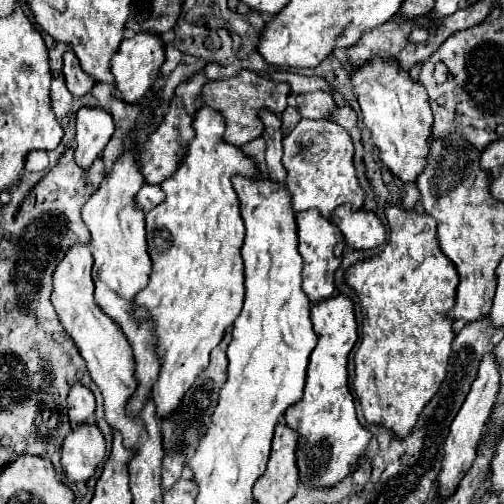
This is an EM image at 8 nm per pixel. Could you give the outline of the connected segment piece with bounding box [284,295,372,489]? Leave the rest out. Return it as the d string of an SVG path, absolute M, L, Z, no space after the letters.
M334 295L312 305L312 323L318 345L310 355L304 397L284 413L286 425L300 433L298 469L300 481L326 489L342 481L360 461L372 437L356 417L356 401L348 387L348 355L358 341L354 303L348 295Z

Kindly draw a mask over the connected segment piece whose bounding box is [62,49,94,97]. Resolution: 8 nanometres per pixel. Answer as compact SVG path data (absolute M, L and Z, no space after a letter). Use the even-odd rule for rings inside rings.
M66 49L64 53L64 79L66 79L66 87L74 97L84 97L90 93L90 89L94 87L92 77L88 77L88 73L82 71L76 55L72 53L72 49Z

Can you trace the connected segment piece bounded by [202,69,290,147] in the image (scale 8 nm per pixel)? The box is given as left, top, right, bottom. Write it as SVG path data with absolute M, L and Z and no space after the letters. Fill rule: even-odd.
M240 71L240 75L230 77L230 79L220 79L220 81L208 81L202 89L202 97L204 103L208 103L208 107L218 109L224 119L226 119L226 133L224 133L224 141L242 147L248 141L260 137L264 133L264 123L260 119L260 109L268 109L276 115L284 113L286 109L286 99L290 95L290 85L288 83L274 83L268 81L264 77L260 77L254 71Z

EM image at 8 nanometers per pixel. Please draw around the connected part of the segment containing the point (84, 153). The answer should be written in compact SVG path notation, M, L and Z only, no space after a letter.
M82 107L76 113L76 163L84 169L102 153L114 133L112 115L102 107Z

